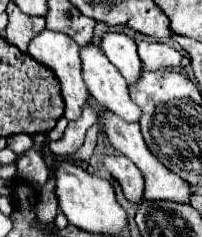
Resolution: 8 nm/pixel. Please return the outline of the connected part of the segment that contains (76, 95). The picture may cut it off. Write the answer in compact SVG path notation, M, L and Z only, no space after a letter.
M45 30L45 32L41 32L39 36L33 38L33 44L29 44L29 54L39 64L49 68L57 76L61 90L63 90L63 98L65 98L65 118L67 120L79 120L83 108L87 106L91 92L85 86L85 80L83 80L83 74L81 74L81 58L79 58L77 44L73 44L73 40L69 40L69 36L65 36L61 32Z

